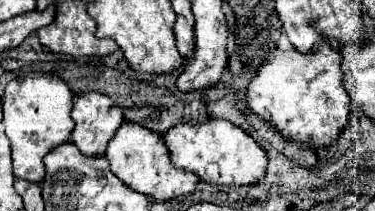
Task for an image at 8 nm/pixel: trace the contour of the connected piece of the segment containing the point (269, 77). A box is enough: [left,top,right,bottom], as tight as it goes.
[246,39,350,149]

